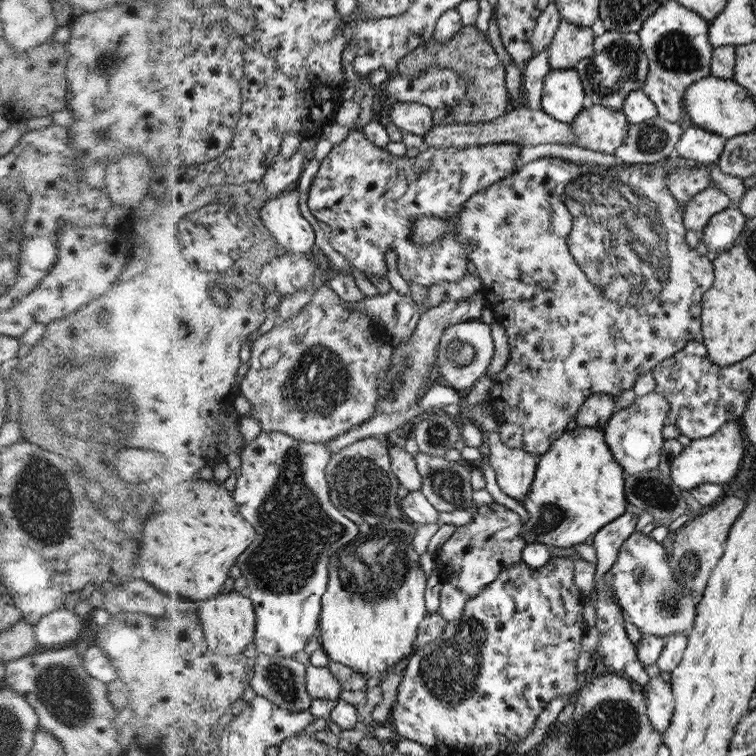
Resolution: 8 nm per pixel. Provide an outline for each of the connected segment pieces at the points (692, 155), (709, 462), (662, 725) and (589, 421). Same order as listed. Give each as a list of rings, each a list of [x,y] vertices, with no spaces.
[[[687,126],[675,148],[685,159],[700,163],[717,162],[725,147],[726,139],[719,134],[696,126]]]
[[[728,421],[714,435],[691,440],[688,446],[682,448],[678,456],[671,462],[671,479],[685,491],[691,491],[701,484],[726,485],[738,472],[738,464],[744,456],[744,444],[740,434],[739,421]]]
[[[658,675],[651,678],[651,683],[644,690],[648,699],[647,715],[650,722],[659,733],[664,733],[675,712],[674,689],[671,683]]]
[[[598,393],[591,396],[576,416],[577,426],[603,429],[612,413],[618,410],[615,402],[616,399],[609,394]]]

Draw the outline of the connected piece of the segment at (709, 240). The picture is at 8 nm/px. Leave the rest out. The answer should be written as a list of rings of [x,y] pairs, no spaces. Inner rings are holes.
[[[727,208],[711,219],[700,232],[704,232],[704,244],[717,253],[727,251],[745,229],[747,216],[738,209]]]

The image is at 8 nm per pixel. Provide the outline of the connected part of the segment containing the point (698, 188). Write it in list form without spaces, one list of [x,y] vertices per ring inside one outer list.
[[[708,168],[676,169],[668,176],[667,187],[672,196],[684,205],[710,187],[710,182],[712,178]]]

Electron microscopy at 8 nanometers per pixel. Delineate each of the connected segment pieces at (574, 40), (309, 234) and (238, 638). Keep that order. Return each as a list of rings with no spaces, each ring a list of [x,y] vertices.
[[[562,19],[548,46],[552,69],[574,68],[580,61],[595,54],[595,37],[590,26],[574,25]]]
[[[286,190],[270,199],[261,212],[266,226],[277,236],[284,251],[313,255],[316,230],[300,210],[300,192]]]
[[[238,591],[221,593],[214,598],[203,601],[199,616],[202,616],[206,627],[207,643],[211,645],[216,655],[242,656],[248,650],[248,646],[256,643],[259,617],[252,597],[244,596]]]

